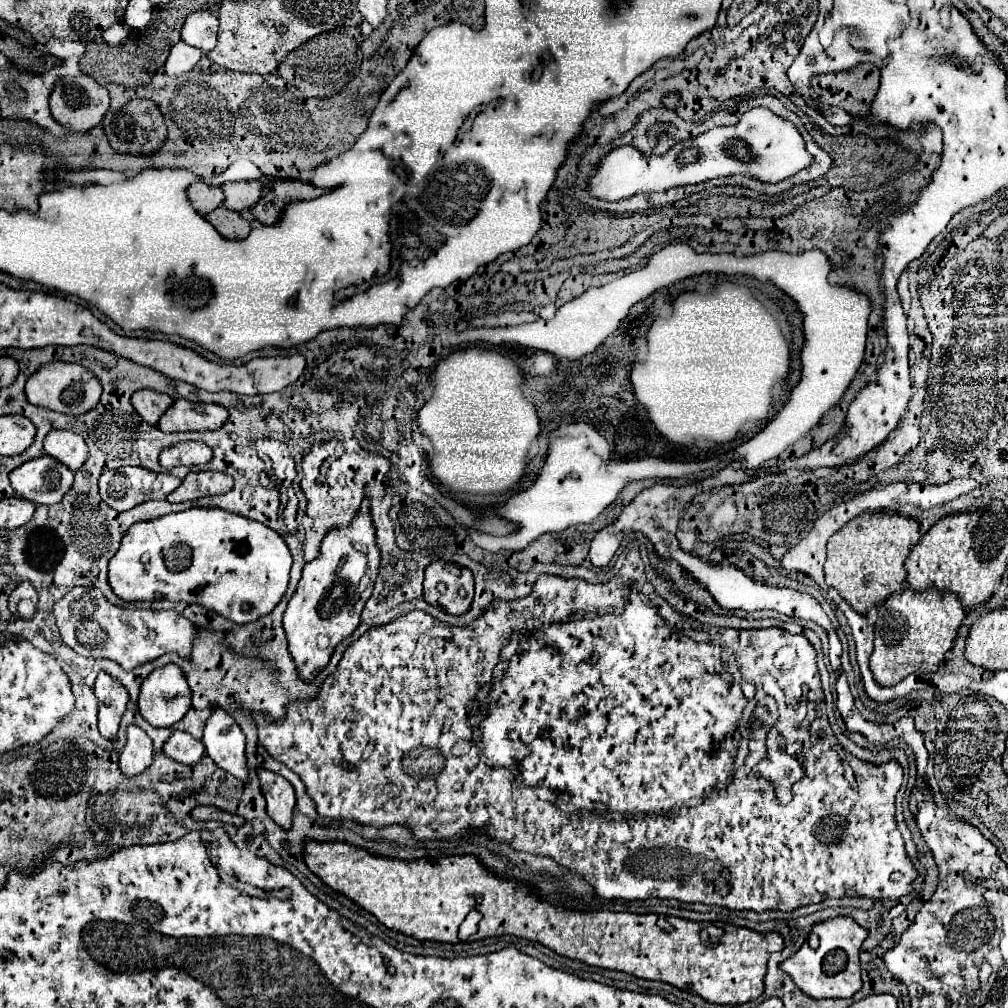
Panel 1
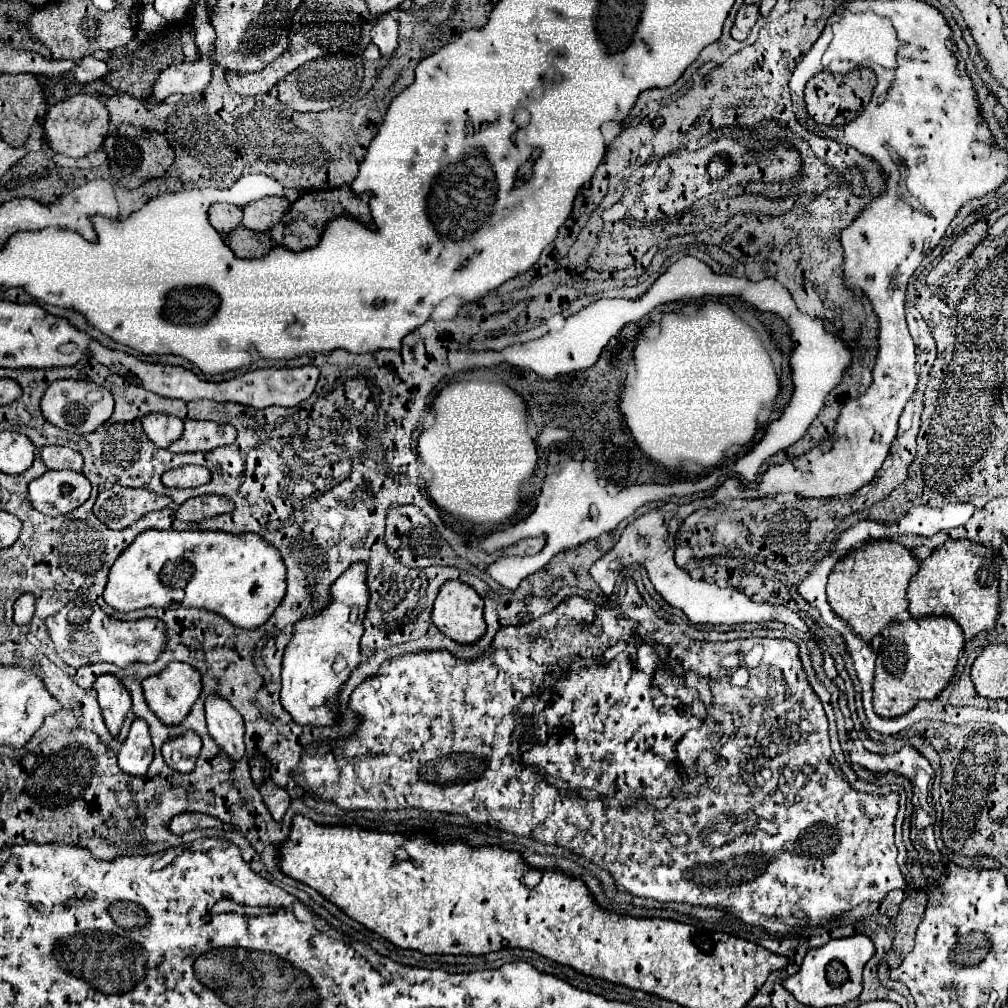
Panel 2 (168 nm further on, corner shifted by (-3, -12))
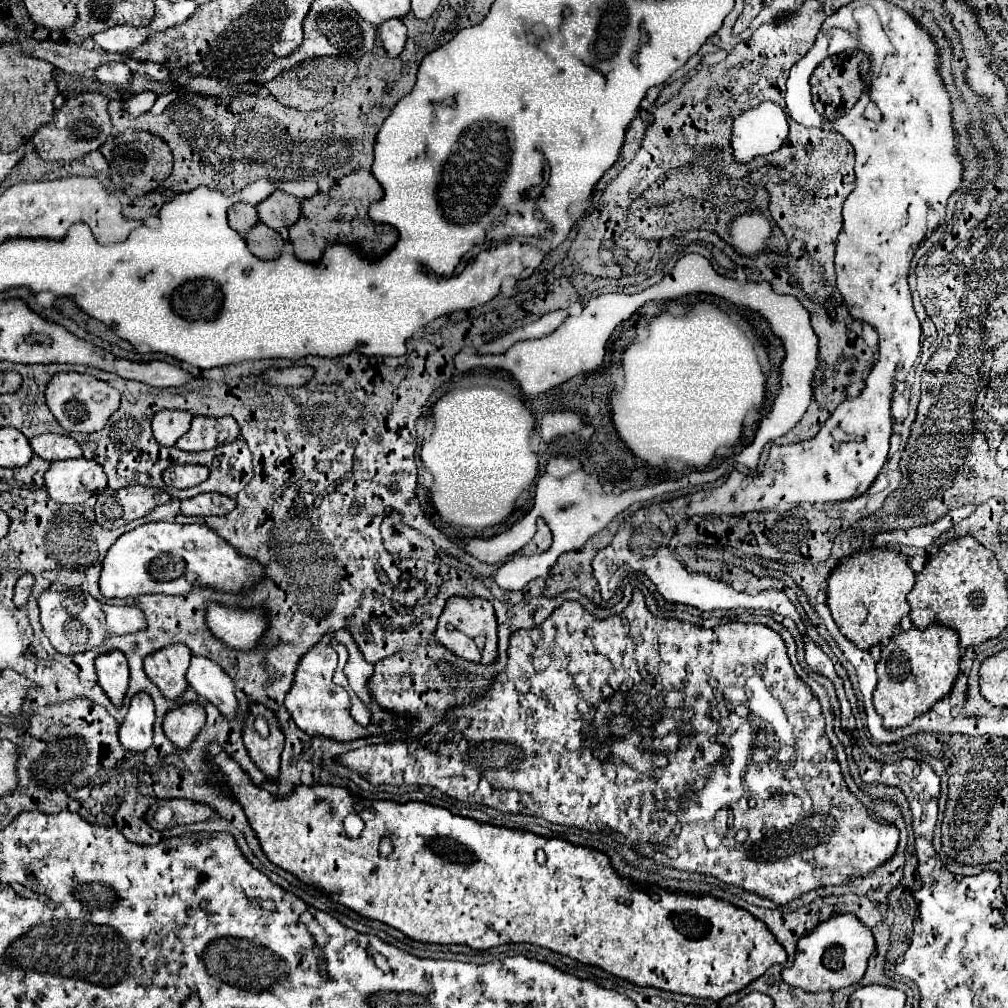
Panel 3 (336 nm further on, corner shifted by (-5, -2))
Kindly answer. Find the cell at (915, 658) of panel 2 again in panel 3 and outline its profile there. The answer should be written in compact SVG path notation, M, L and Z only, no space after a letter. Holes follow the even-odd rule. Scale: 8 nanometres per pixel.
M931 624L925 630L919 628L909 628L903 630L899 634L895 634L887 646L883 646L881 650L881 660L877 662L877 674L879 674L879 682L873 694L873 704L875 710L881 714L885 728L895 730L895 728L903 728L907 724L913 722L915 716L927 712L937 700L941 700L945 694L949 694L957 674L959 674L959 658L961 658L961 648L959 648L959 634L943 624Z

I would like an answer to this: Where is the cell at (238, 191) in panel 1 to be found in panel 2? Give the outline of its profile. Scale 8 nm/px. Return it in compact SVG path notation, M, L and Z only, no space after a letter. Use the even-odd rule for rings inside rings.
M269 196L257 202L251 202L243 208L243 226L253 232L267 232L283 218L289 206L291 202L279 196Z

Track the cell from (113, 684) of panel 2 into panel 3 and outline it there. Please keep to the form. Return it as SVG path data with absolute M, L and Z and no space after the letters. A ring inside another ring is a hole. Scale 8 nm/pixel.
M113 650L109 654L103 654L95 660L97 668L97 682L103 688L103 692L109 696L109 700L119 708L123 704L127 686L129 686L129 668L127 658L123 652Z

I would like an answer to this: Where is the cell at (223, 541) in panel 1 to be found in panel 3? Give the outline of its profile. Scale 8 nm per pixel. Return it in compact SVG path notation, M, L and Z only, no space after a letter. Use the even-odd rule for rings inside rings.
M151 522L125 532L107 552L101 570L101 594L105 598L127 598L139 594L189 594L195 588L213 588L231 594L253 590L265 576L263 564L237 554L229 542L221 542L203 524Z

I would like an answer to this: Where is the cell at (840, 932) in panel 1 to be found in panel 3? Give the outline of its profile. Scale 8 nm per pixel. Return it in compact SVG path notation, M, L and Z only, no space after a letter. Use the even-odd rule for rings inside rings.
M839 914L839 916L829 918L827 922L821 922L813 932L809 932L807 936L803 936L797 942L795 962L789 970L783 970L781 976L789 986L803 988L805 992L835 992L835 990L841 990L845 986L853 986L863 978L865 968L867 968L867 960L873 952L875 952L875 938L873 938L871 930L857 916Z

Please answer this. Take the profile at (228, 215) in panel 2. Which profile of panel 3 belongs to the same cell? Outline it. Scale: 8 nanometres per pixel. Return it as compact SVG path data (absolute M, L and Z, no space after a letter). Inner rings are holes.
M243 202L233 204L233 206L229 208L227 218L229 218L229 226L231 226L235 232L241 232L243 236L245 236L245 234L259 222L255 206L251 206L251 204L243 204Z

